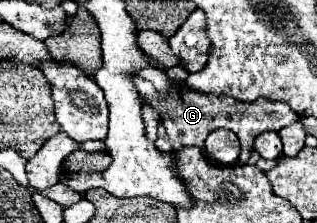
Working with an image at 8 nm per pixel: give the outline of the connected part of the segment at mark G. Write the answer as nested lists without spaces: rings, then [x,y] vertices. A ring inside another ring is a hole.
[[[135,79],[135,87],[139,94],[157,111],[163,127],[167,129],[167,135],[173,143],[177,145],[203,145],[199,137],[207,137],[207,131],[215,131],[215,129],[231,129],[241,143],[241,153],[239,159],[235,163],[243,165],[249,159],[249,153],[253,149],[253,141],[259,133],[263,131],[281,131],[283,127],[289,127],[291,123],[295,123],[299,119],[299,115],[283,101],[271,101],[265,97],[259,97],[251,103],[243,103],[237,101],[229,95],[203,95],[203,93],[195,92],[183,81],[173,81],[168,93],[164,97],[160,97],[153,83],[145,81],[145,79]]]

